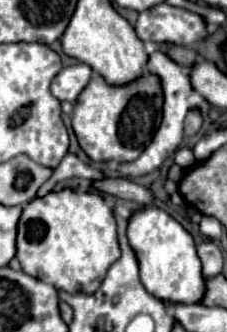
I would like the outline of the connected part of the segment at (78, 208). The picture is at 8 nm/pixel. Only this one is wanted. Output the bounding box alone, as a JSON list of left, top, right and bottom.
[17,188,119,294]

